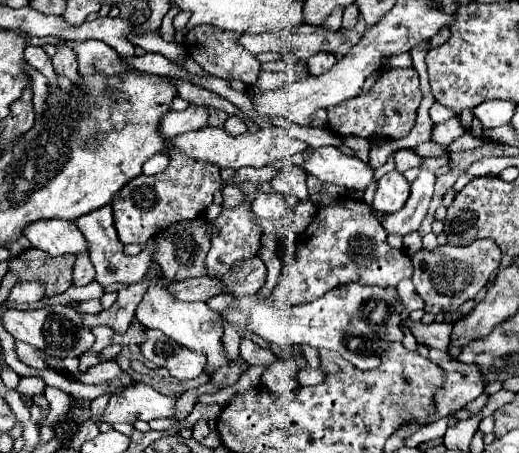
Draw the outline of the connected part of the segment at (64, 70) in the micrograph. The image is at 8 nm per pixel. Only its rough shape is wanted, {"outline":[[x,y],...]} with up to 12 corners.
{"outline":[[66,43],[56,45],[54,71],[78,83],[76,51]]}

